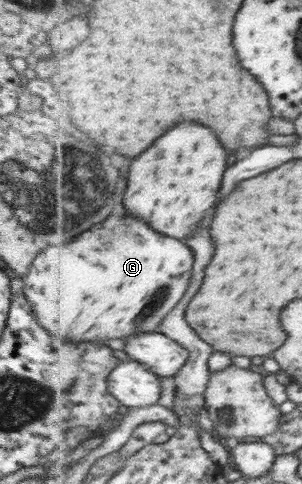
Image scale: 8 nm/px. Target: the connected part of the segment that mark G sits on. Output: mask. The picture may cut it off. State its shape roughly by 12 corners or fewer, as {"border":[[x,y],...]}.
{"border":[[116,212],[48,246],[24,296],[52,336],[161,332],[196,254]]}

